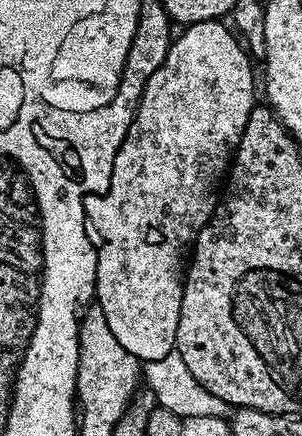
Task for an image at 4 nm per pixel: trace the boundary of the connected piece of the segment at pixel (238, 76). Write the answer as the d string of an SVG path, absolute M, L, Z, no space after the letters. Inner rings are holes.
M218 19L184 26L173 46L166 48L161 66L144 78L145 89L137 101L133 122L113 160L109 189L94 196L87 209L92 232L101 236L97 249L96 304L107 315L111 335L142 363L163 359L163 355L174 352L187 250L196 241L197 232L213 218L223 178L255 104L254 62L238 34L225 23Z

